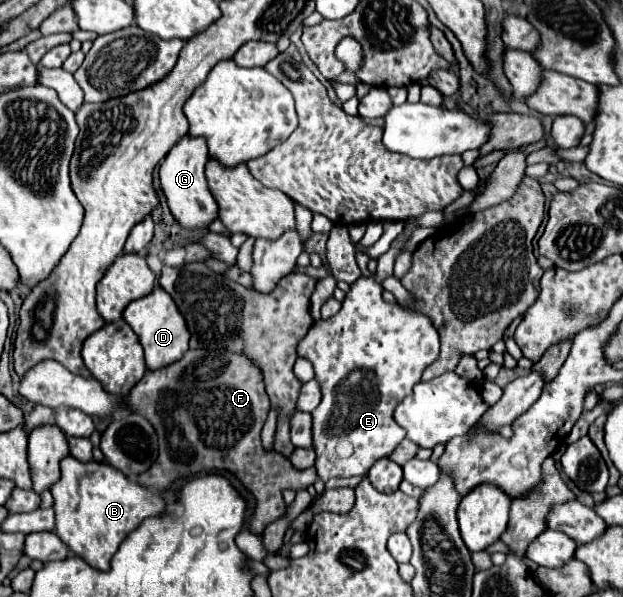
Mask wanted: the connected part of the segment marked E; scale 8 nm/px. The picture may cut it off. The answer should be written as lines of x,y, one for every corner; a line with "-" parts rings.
407,219
403,233
391,243
391,249
377,259
377,277
359,277
351,285
351,291
345,295
341,311
329,319
315,321
309,333
297,345
297,357
305,357
307,361
311,361
315,379
319,381
323,395
319,407
311,413
313,449
317,453
315,471
323,481
331,477
365,477
375,461
391,455
391,451
405,439
405,431
393,419
395,405
411,393
413,385
421,381
421,373
425,371
425,367
433,363
439,355
439,335
429,317
421,313
411,313
399,303
385,303
381,299
381,281
393,275
393,261
401,253
403,241
415,229
415,219

